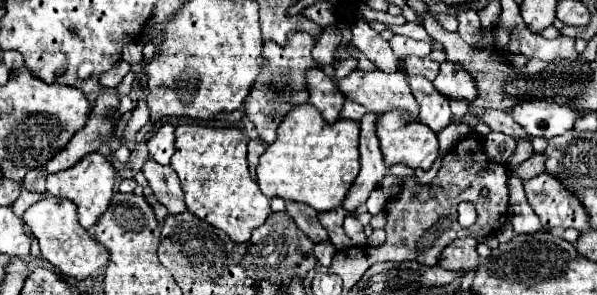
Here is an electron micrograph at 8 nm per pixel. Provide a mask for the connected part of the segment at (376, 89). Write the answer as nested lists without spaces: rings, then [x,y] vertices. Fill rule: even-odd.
[[[376,69],[370,73],[358,73],[356,77],[358,79],[344,77],[336,81],[346,99],[360,103],[374,113],[404,109],[410,111],[412,119],[416,119],[418,103],[414,101],[408,79],[400,69],[394,73],[384,73]]]

